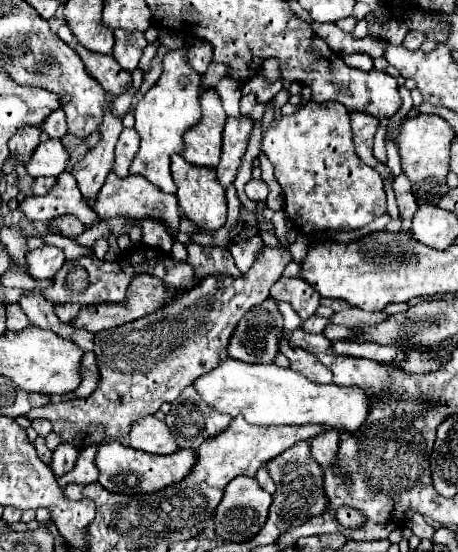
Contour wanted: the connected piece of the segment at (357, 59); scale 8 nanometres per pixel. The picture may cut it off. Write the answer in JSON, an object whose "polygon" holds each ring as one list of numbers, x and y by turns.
{"polygon":[[353,53,353,55,345,55,343,57,345,65,353,67,353,69,361,69,361,71,371,71,373,69,373,59,367,53]]}

